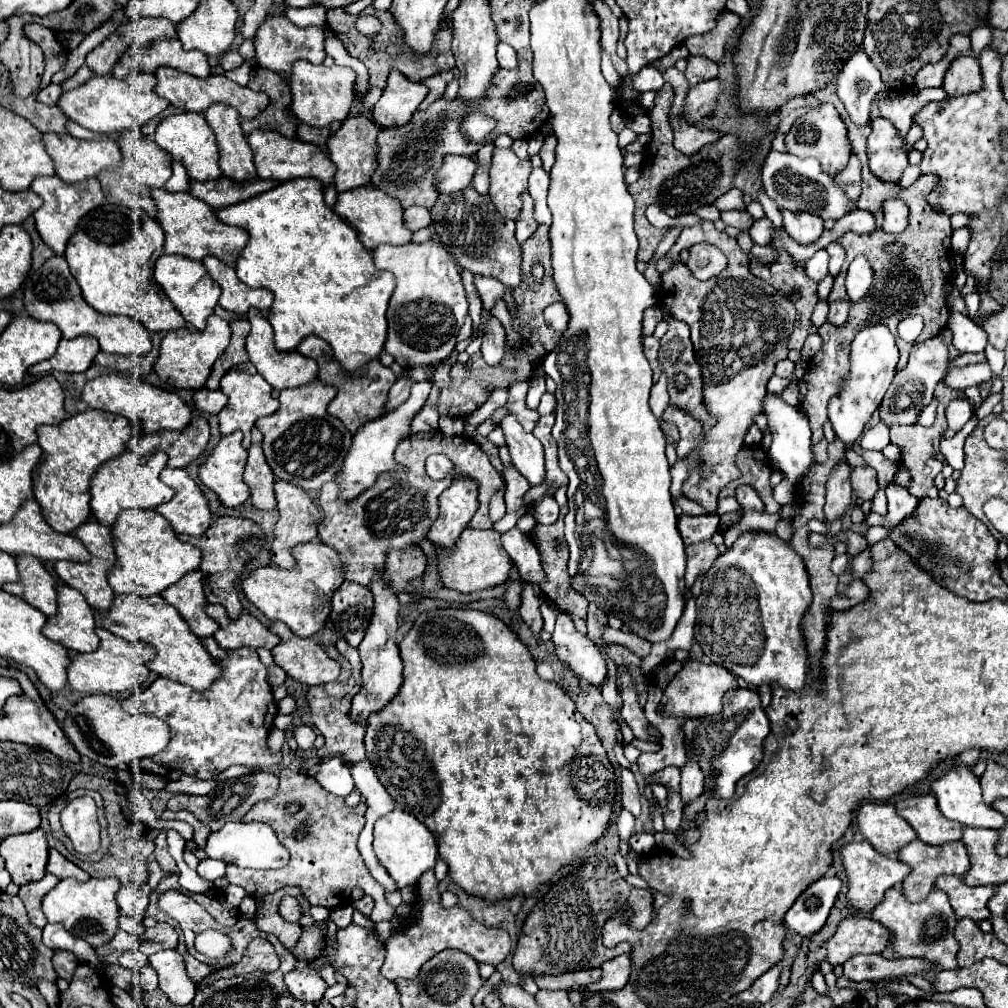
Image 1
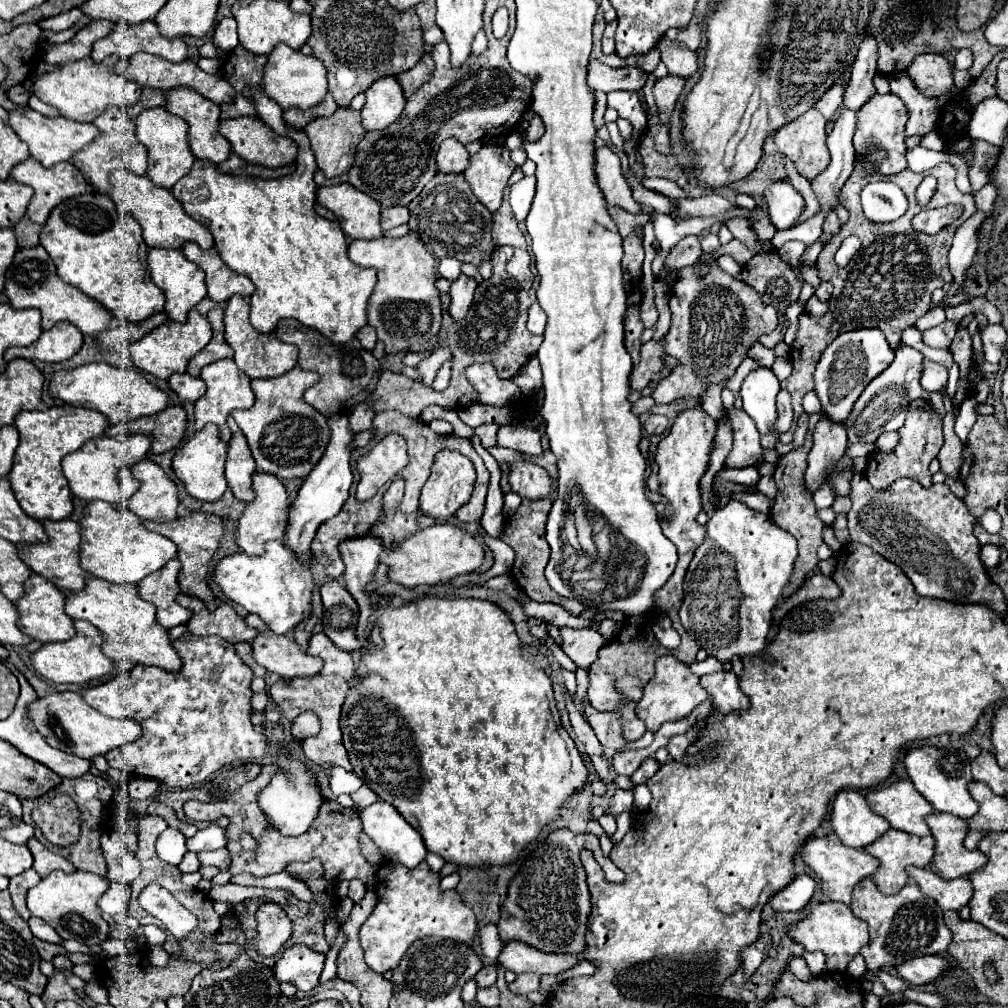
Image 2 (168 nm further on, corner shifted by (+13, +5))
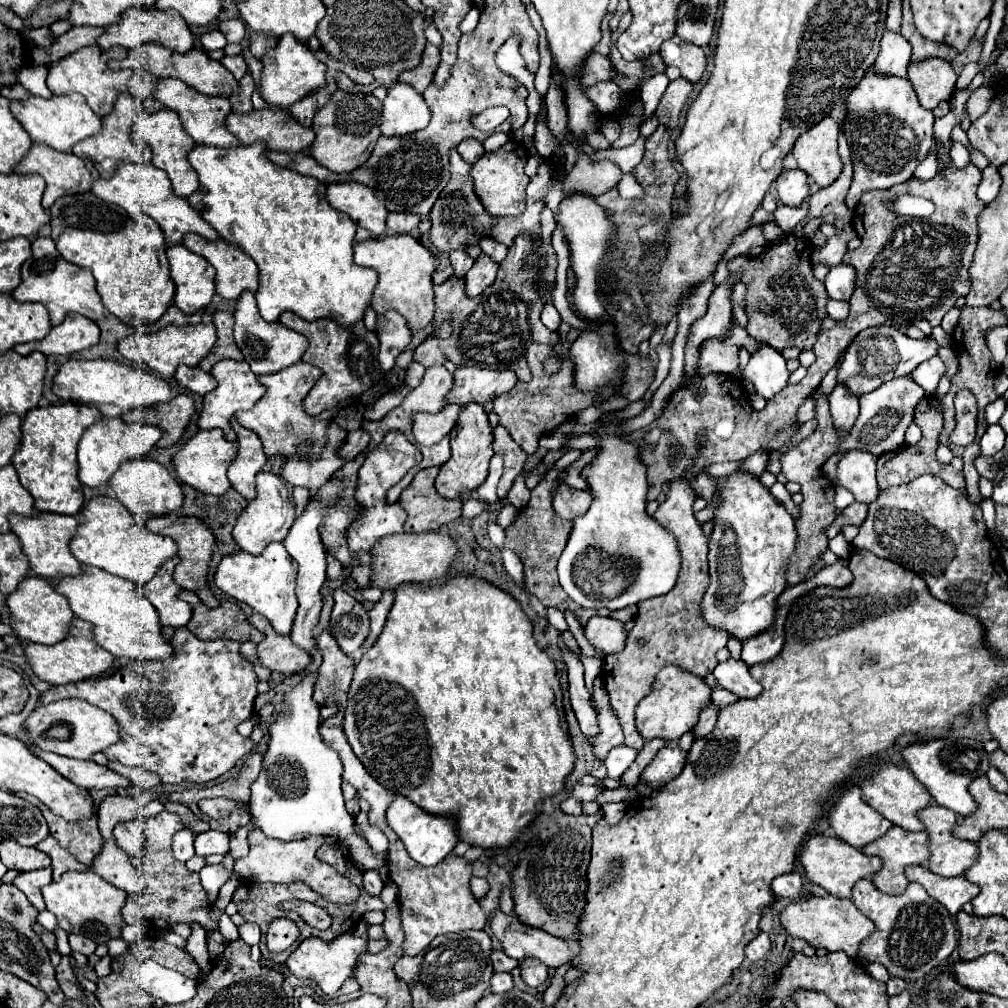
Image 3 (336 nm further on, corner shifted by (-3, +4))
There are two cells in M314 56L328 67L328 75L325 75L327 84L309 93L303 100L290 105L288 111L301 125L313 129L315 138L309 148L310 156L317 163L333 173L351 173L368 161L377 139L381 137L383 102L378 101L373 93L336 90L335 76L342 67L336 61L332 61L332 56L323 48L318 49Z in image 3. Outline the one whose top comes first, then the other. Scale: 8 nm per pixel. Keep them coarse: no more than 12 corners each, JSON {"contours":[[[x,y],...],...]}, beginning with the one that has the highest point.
{"contours":[[[323,48],[314,56],[328,67],[327,84],[288,107],[304,127],[337,91],[335,76],[342,69]],[[332,92],[316,112],[310,156],[333,173],[368,161],[383,102]]]}

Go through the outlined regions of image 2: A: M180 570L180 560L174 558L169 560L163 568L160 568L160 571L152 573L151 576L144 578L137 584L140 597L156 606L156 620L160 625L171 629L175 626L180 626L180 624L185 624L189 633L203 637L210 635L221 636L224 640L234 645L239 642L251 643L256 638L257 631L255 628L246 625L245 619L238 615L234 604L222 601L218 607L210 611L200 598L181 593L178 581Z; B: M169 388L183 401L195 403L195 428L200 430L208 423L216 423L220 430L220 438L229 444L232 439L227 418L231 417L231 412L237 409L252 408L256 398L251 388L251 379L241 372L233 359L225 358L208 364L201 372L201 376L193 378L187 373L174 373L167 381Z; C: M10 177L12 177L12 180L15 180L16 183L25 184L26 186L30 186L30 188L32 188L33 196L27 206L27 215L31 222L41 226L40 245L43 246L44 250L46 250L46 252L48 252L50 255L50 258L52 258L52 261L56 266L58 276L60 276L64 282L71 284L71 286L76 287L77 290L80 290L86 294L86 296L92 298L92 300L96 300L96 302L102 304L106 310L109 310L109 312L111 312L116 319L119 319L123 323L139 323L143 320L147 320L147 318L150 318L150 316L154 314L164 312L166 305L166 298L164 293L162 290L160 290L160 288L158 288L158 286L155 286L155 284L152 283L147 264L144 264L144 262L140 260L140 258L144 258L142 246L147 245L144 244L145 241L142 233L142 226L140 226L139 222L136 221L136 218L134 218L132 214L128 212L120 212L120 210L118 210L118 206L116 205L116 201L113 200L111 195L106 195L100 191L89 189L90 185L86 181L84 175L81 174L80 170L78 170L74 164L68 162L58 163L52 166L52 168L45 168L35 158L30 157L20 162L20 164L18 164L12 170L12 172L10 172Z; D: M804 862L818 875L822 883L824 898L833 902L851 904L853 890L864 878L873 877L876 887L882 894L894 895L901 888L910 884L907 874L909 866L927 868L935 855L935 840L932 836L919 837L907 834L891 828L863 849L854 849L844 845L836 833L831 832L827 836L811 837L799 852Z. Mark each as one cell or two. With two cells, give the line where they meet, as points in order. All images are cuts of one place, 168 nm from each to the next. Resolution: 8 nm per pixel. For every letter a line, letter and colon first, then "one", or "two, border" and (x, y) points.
A: two, border (181, 593), (176, 598), (177, 601), (192, 613), (185, 624)
B: two, border (201, 377), (206, 389), (203, 396), (195, 403)
C: two, border (89, 189), (58, 203), (49, 213), (43, 223), (43, 227)
D: two, border (862, 849), (865, 849), (879, 862), (873, 876)

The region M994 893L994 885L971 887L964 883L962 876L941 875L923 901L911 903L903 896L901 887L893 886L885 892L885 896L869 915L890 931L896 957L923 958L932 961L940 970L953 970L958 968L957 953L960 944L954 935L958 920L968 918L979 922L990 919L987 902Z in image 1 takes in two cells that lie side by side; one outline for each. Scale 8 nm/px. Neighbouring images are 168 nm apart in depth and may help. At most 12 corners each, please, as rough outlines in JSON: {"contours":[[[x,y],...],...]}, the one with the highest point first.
{"contours":[[[941,875],[947,893],[958,920],[990,919],[994,885],[971,887],[962,876]],[[901,887],[870,911],[898,958],[958,968],[958,923],[948,895],[921,902]]]}

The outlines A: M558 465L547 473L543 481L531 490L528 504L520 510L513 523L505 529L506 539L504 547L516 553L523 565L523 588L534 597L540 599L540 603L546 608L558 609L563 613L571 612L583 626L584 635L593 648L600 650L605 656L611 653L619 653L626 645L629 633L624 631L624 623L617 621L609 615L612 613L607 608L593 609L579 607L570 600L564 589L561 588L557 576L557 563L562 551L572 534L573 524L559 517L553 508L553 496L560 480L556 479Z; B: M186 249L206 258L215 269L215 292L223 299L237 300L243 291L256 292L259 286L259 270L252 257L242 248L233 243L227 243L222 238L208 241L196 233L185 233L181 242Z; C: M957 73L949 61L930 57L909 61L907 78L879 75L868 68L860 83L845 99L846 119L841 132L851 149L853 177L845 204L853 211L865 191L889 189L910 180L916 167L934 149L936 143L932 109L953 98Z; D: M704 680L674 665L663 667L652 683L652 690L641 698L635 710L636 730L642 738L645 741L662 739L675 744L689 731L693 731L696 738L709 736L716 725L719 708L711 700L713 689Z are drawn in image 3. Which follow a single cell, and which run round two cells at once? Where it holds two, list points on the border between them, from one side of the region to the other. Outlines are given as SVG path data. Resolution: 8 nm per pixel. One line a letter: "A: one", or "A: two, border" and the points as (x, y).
A: two, border (608, 616), (595, 614), (583, 626)
B: one
C: two, border (908, 78), (917, 100), (926, 109), (930, 110)
D: two, border (710, 699), (699, 711), (693, 730)

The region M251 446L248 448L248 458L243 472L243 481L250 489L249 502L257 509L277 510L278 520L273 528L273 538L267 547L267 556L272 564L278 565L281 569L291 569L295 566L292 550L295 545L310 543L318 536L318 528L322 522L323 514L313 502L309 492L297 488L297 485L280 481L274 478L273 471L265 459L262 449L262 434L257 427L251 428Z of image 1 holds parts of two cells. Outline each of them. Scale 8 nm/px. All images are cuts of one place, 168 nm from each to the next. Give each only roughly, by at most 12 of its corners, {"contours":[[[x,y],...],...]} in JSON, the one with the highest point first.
{"contours":[[[251,428],[243,472],[249,502],[276,510],[273,471],[262,449],[262,434]],[[275,480],[272,564],[295,566],[293,547],[318,536],[321,509],[309,492]]]}

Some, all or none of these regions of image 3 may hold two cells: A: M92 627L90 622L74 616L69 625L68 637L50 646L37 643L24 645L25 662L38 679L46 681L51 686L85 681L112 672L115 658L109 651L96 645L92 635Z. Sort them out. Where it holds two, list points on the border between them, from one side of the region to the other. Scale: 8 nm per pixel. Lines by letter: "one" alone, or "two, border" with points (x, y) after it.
A: one

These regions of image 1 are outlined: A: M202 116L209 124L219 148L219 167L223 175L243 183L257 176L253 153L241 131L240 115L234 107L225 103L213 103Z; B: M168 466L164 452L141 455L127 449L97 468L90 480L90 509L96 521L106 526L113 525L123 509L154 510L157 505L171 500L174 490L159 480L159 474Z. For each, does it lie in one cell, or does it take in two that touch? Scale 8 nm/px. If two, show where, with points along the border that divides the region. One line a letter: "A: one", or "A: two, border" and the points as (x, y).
A: one
B: one

